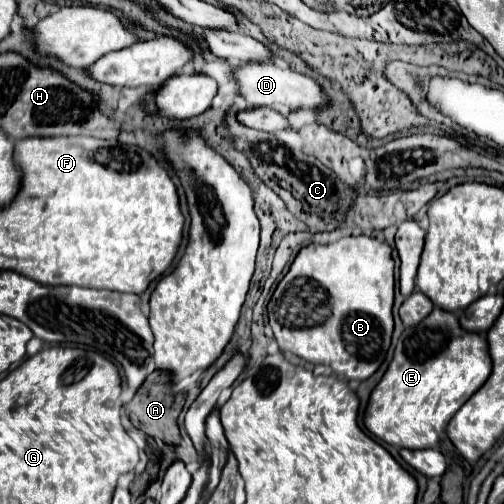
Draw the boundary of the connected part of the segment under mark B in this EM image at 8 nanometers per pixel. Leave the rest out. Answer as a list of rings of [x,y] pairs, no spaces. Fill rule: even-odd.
[[[348,236],[328,246],[310,244],[298,252],[288,274],[278,282],[272,294],[272,300],[268,304],[268,318],[276,342],[280,346],[278,352],[284,354],[284,358],[290,364],[306,368],[312,374],[314,374],[312,365],[307,362],[330,366],[336,374],[346,376],[348,379],[338,380],[348,384],[353,380],[370,378],[384,362],[394,330],[392,306],[394,306],[392,248],[374,236]]]

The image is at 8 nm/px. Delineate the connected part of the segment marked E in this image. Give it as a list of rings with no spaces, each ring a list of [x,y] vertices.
[[[434,308],[420,324],[402,332],[394,358],[370,396],[364,424],[374,436],[400,448],[438,448],[450,418],[490,374],[486,336],[462,330],[456,314]]]

